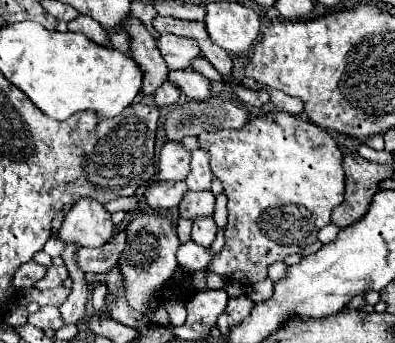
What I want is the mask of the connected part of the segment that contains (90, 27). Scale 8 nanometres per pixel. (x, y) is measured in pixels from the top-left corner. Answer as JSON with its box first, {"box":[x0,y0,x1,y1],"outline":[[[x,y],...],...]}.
{"box":[69,16,107,46],"outline":[[[79,16],[75,20],[69,22],[69,30],[71,32],[81,32],[85,34],[91,42],[99,44],[99,46],[107,46],[107,32],[99,26],[99,22],[95,22],[93,18],[87,16]]]}

